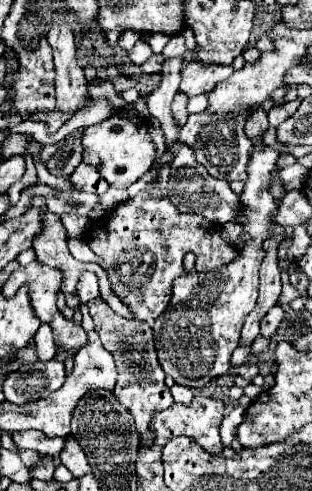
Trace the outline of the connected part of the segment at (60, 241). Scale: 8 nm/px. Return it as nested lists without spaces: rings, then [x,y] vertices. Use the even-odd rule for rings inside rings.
[[[44,213],[44,215],[42,215],[42,231],[34,237],[34,241],[32,241],[32,249],[36,251],[38,261],[42,261],[42,263],[48,265],[48,267],[54,267],[54,269],[60,269],[60,271],[62,271],[62,293],[66,295],[66,305],[72,307],[72,309],[76,309],[76,307],[80,305],[78,295],[76,295],[76,283],[78,283],[78,277],[80,277],[80,273],[84,273],[84,271],[93,271],[97,273],[99,278],[100,294],[102,298],[105,298],[105,301],[111,309],[122,317],[128,319],[134,318],[130,310],[123,303],[120,303],[120,299],[116,297],[116,295],[111,295],[112,291],[104,269],[102,269],[100,265],[96,265],[96,263],[80,263],[80,261],[76,261],[76,259],[70,255],[68,247],[66,247],[66,239],[68,239],[68,237],[66,237],[66,229],[64,229],[60,217],[54,215],[54,213]]]

